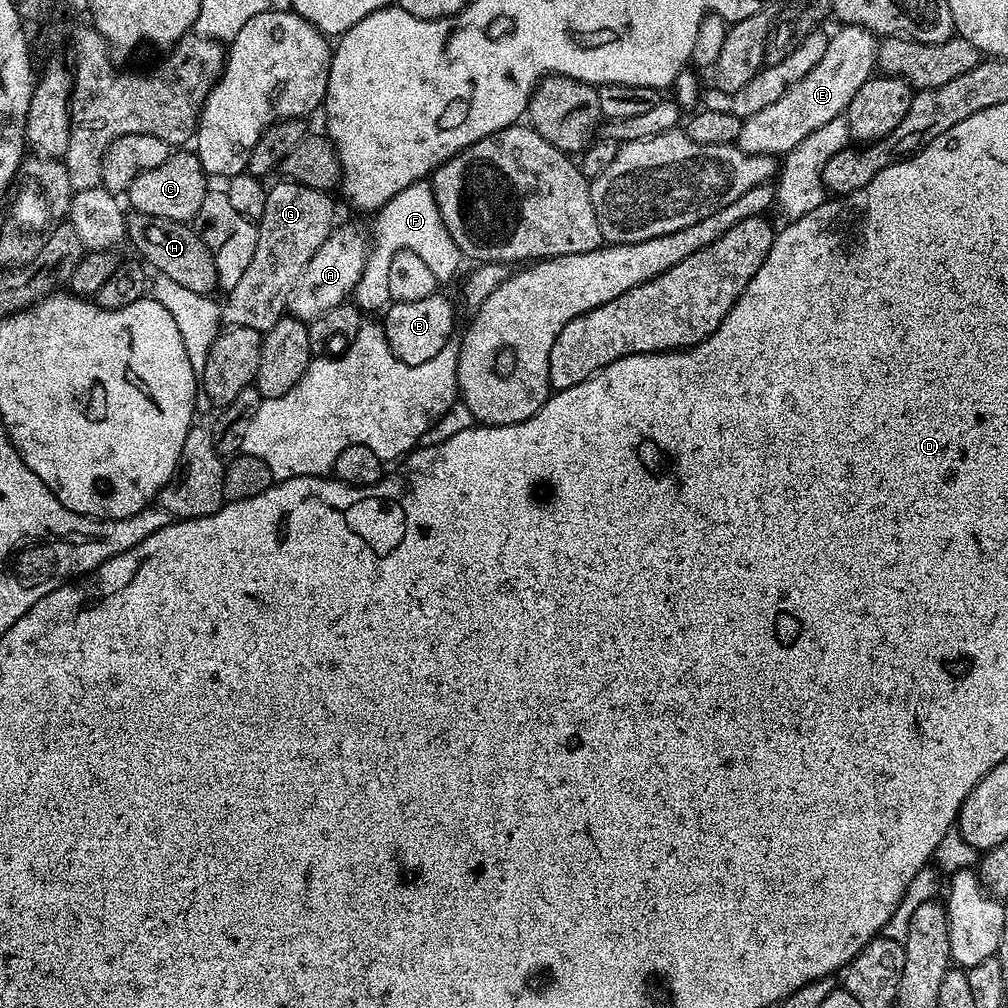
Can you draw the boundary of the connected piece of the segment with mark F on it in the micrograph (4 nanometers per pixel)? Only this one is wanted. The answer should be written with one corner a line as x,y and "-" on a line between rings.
427,179
406,186
390,202
386,202
375,213
376,236
374,232
374,247
369,251
368,261
364,267
362,278
356,284
354,303
365,313
383,313
390,303
390,262
394,254
399,252
416,252
426,266
434,273
438,282
448,280
460,268
462,253
460,247
450,236
442,214
438,212
438,202
432,193
431,183

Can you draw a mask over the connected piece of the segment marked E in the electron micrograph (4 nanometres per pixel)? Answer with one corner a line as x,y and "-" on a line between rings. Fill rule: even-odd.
846,24
837,29
836,33
833,31
829,35
826,54
822,54
818,66
814,66
814,70
810,70
802,82
792,86
782,98
778,98
778,102
766,106
766,110
743,117
744,125
736,139
740,149
755,156
783,157
811,131
847,113
854,94
858,94
858,90
862,90
862,86
877,71
878,40
862,26

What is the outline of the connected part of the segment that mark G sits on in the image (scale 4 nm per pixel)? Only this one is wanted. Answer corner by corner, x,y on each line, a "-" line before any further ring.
287,178
279,182
281,184
268,188
266,210
258,221
260,233
258,246
254,246
254,258
250,258
250,266
246,266
240,281
227,289
225,296
228,297
222,300
225,325
253,328
261,334
269,332
287,313
290,290
294,290
302,270
306,270
306,262
314,258
318,246
322,246
332,233
332,219
336,216
333,197
329,193
296,184

